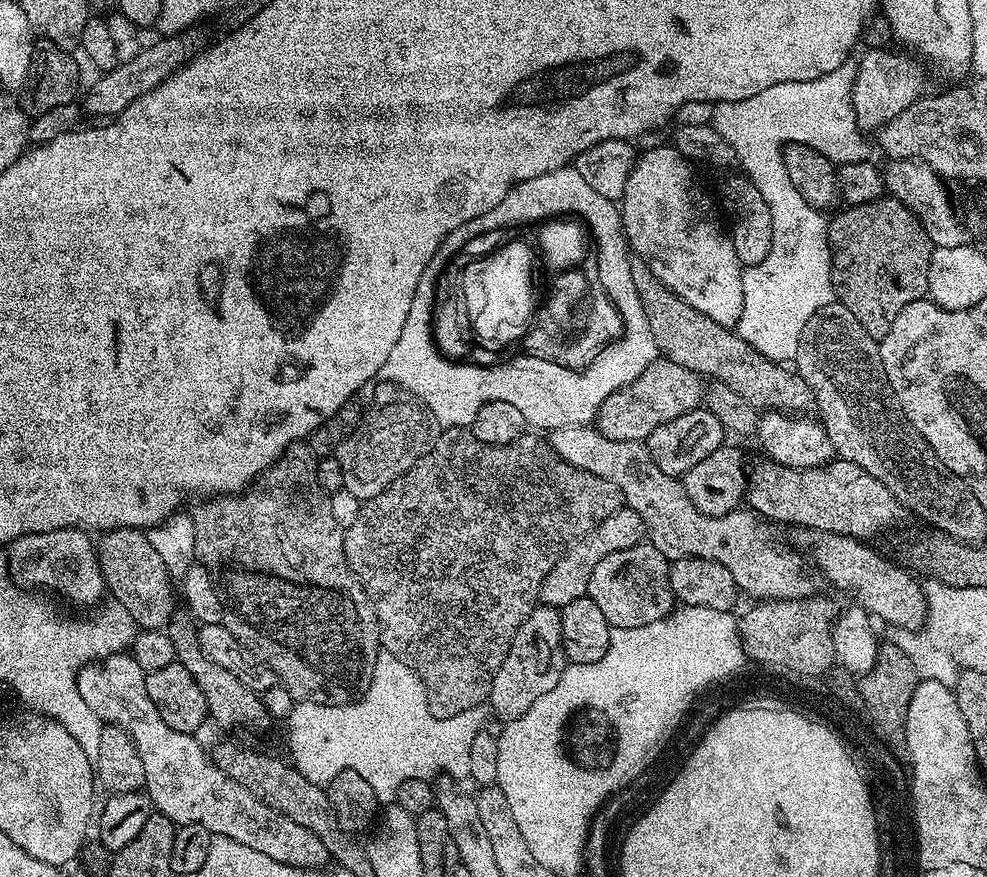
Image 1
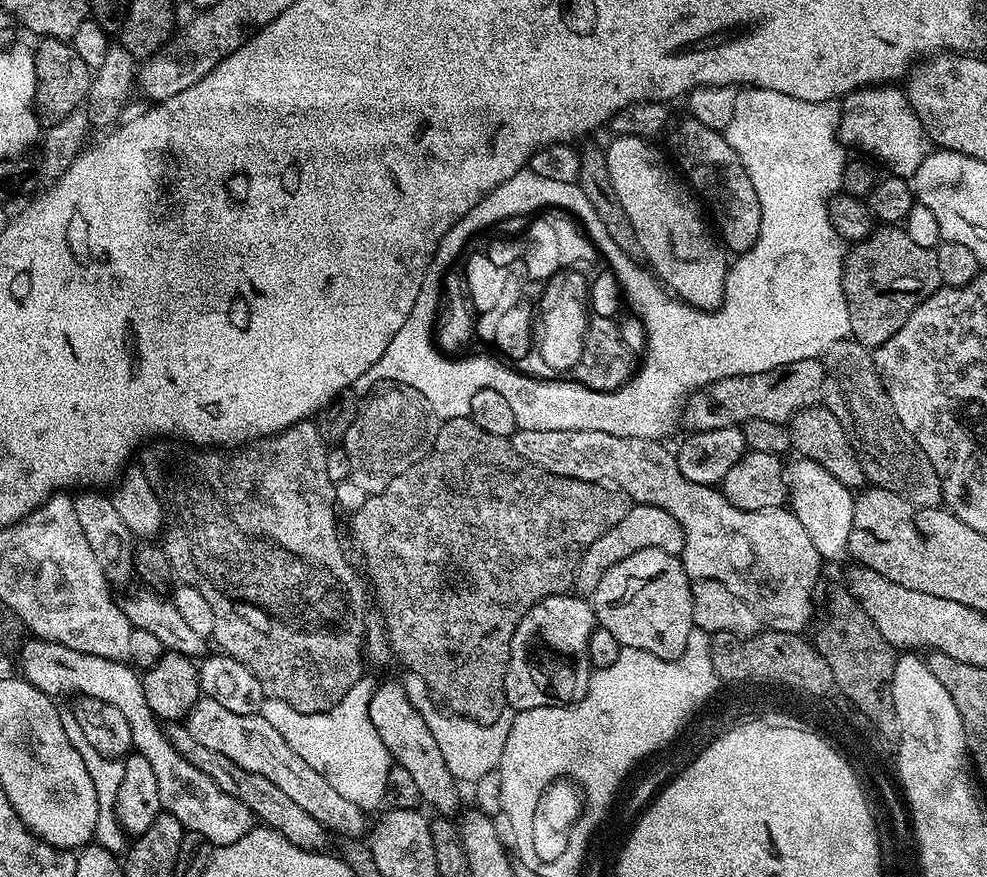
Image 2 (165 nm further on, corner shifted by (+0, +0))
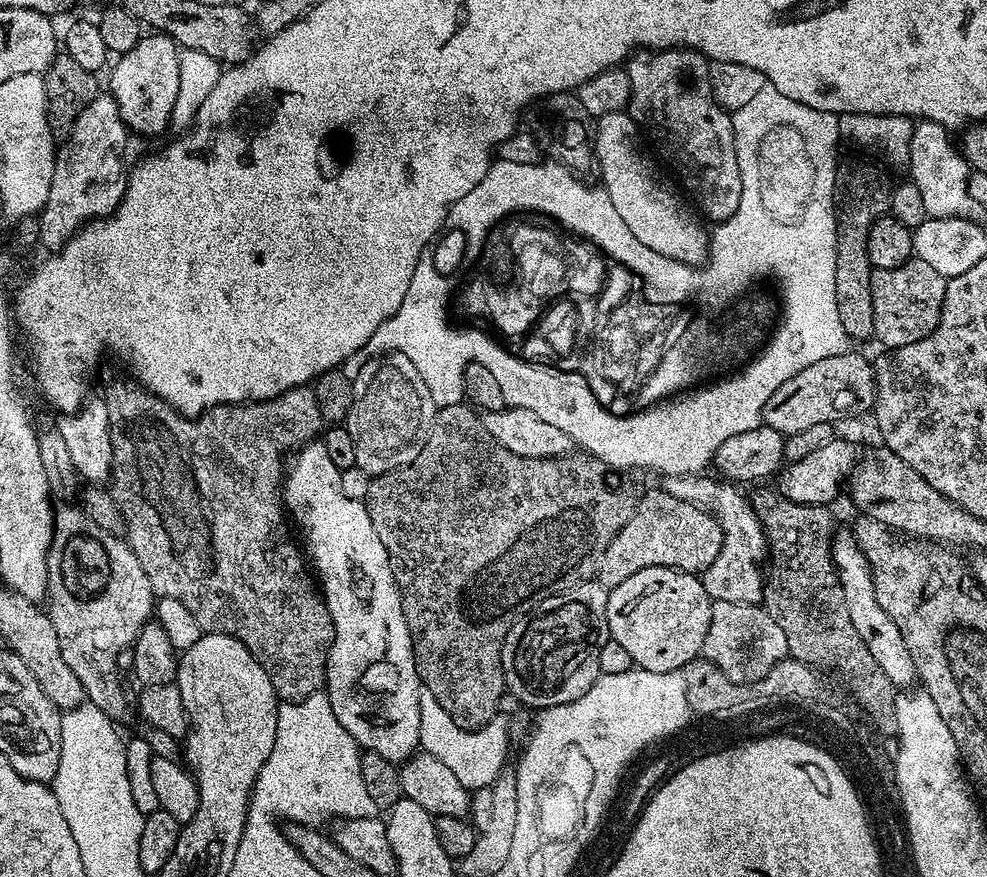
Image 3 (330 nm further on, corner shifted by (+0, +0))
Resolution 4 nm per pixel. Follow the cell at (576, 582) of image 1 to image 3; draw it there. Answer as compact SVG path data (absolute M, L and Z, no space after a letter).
M656 486L653 492L639 497L636 512L618 530L616 537L606 546L606 554L602 554L600 565L596 567L595 579L602 587L611 589L618 582L626 582L630 574L638 574L638 570L646 570L650 566L666 566L677 568L680 572L702 574L718 558L718 550L722 548L724 531L708 512L703 512L690 502L682 502L682 498L674 498L674 494Z

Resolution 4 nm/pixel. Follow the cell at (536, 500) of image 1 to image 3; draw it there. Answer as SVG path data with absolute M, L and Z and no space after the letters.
M448 402L437 411L430 434L426 438L426 446L422 446L422 454L418 454L414 462L381 476L372 477L366 501L370 522L374 522L374 531L377 532L378 538L382 538L382 546L386 546L386 554L390 558L390 570L400 591L402 610L406 614L410 630L416 672L420 675L421 685L438 698L438 702L460 727L470 728L478 725L481 721L496 717L501 711L500 699L506 696L502 646L506 642L506 634L510 634L512 623L559 592L565 592L575 584L593 579L602 554L606 554L606 546L610 546L618 530L622 530L622 526L626 526L626 522L630 522L630 518L636 512L638 492L632 489L631 482L624 477L627 475L621 474L597 456L576 455L569 454L551 460L522 458L522 454L510 454L510 450L501 446L492 437L490 430L486 430L481 413L475 407L464 402Z

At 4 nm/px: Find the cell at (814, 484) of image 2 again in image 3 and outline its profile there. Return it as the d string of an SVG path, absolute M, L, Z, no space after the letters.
M837 531L833 535L832 561L840 579L842 595L846 598L846 611L850 613L850 622L854 625L854 630L858 630L858 638L862 638L866 650L870 650L874 662L882 666L882 674L890 678L892 685L900 690L907 689L911 685L908 683L917 679L916 667L910 658L910 650L906 650L902 642L902 634L898 631L894 618L890 618L890 614L882 610L882 605L878 602L878 594L874 594L874 578L870 570L870 562L860 549L860 543L856 541L855 531Z

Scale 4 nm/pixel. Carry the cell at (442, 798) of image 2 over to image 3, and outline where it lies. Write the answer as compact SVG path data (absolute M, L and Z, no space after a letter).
M322 442L305 445L293 459L294 464L289 465L284 483L285 507L294 524L296 519L297 526L304 531L302 544L328 602L336 630L324 672L328 701L346 734L353 736L361 749L382 754L382 758L399 766L415 756L421 747L425 722L420 713L420 675L416 672L410 630L402 610L400 591L390 570L386 546L382 546L382 538L378 538L374 522L370 522L367 503L346 498L340 477L342 469L334 466Z

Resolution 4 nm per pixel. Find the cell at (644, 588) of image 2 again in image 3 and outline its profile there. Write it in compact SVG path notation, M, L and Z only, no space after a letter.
M650 566L610 589L606 602L608 634L628 651L635 667L678 672L703 653L713 603L699 575Z

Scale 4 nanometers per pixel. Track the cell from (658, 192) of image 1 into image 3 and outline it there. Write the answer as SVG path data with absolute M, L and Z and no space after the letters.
M627 111L606 114L595 121L596 162L598 173L604 179L604 193L608 195L610 202L614 202L614 210L618 210L630 234L634 234L634 238L638 238L642 246L650 246L650 250L683 264L703 265L708 258L709 229L700 225L701 217L675 187L672 189L670 185L660 181L651 162L636 145L636 136L638 137L637 126Z

